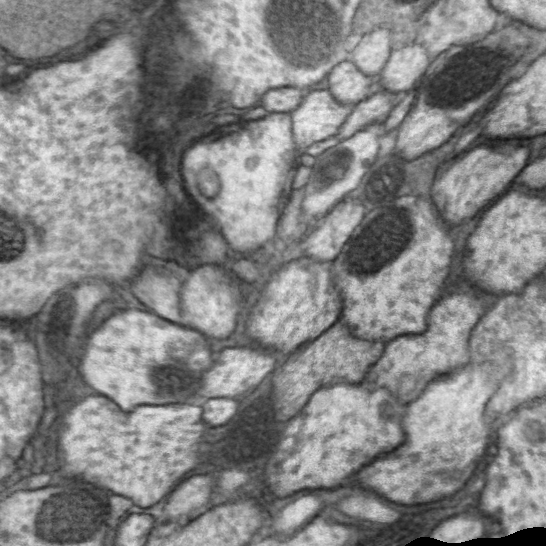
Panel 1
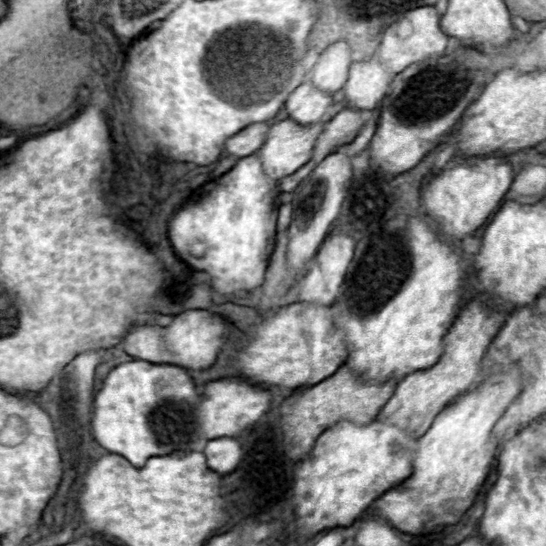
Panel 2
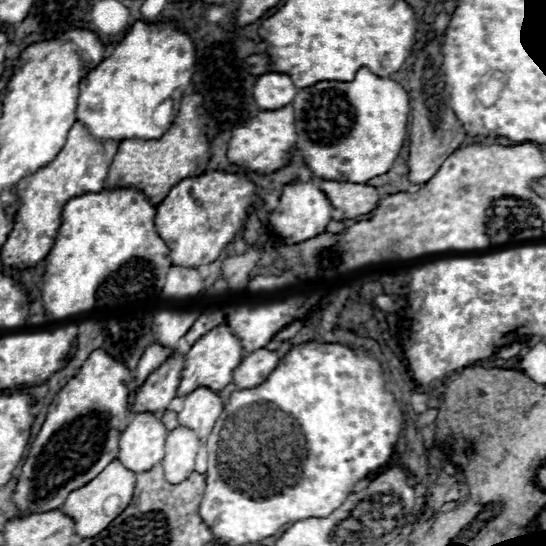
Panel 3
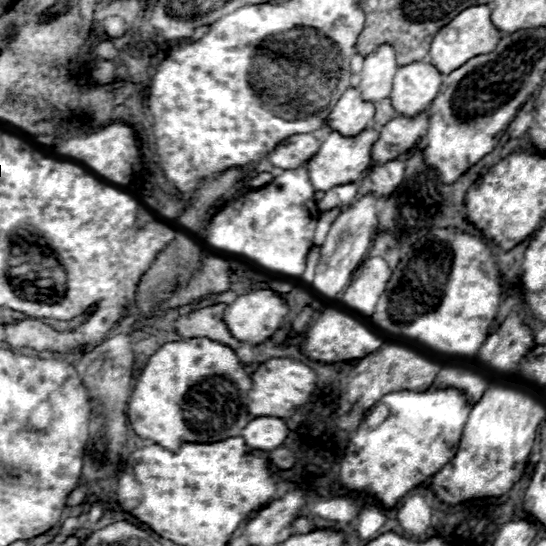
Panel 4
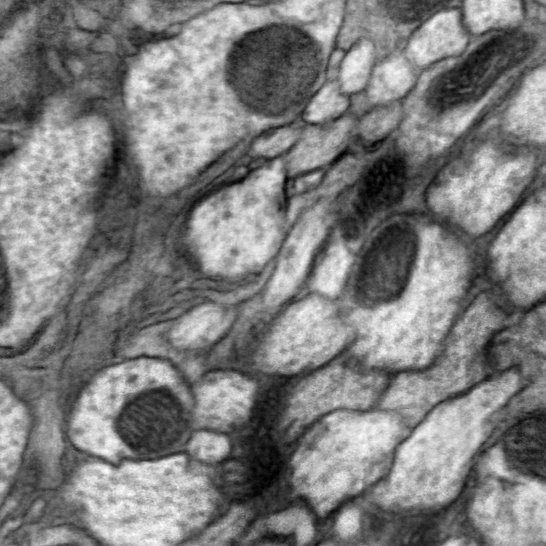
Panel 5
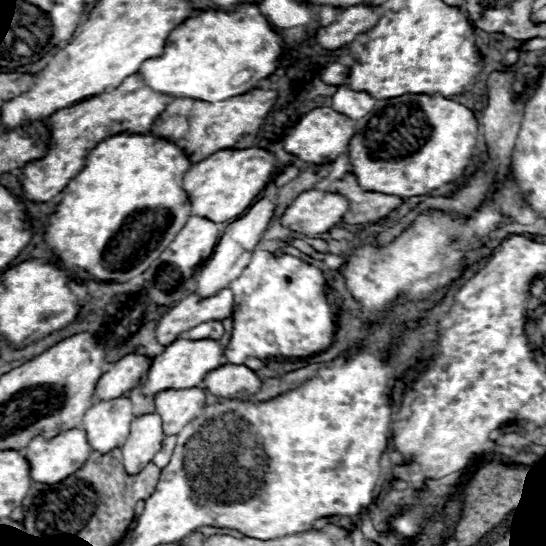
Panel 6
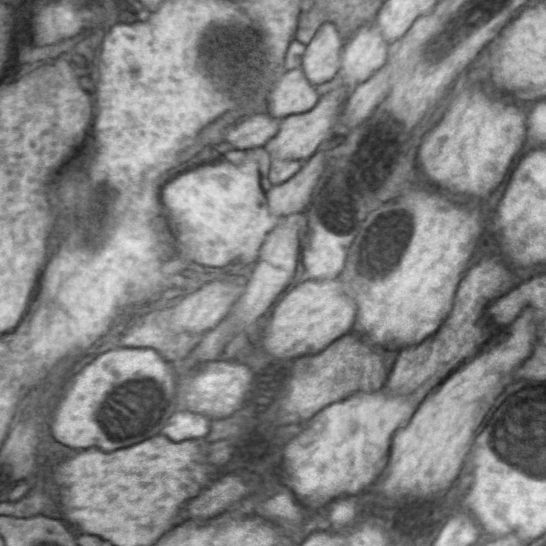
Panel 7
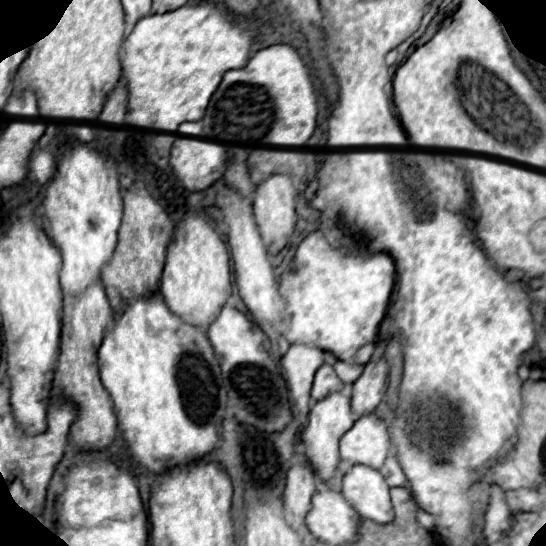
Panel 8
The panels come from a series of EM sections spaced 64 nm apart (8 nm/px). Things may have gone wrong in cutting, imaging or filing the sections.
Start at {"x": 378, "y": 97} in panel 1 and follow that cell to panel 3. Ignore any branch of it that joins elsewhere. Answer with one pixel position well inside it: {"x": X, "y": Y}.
{"x": 154, "y": 394}

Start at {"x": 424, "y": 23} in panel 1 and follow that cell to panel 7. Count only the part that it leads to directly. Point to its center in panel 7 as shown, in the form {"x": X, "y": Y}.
{"x": 399, "y": 13}

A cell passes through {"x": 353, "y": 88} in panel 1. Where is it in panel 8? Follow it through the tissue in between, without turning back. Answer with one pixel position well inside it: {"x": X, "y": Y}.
{"x": 364, "y": 442}

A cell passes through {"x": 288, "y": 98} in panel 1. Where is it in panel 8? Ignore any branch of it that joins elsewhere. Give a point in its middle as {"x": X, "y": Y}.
{"x": 369, "y": 388}

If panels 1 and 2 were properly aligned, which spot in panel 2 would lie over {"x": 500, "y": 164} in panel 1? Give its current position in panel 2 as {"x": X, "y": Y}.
{"x": 485, "y": 183}

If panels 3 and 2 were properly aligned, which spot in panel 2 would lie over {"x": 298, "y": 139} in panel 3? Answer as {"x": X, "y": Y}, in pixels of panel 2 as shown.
{"x": 201, "y": 404}

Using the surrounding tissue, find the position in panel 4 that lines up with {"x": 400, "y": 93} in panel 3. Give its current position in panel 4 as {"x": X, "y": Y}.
{"x": 134, "y": 421}

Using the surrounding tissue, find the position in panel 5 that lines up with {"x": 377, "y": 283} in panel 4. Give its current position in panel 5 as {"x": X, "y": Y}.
{"x": 338, "y": 270}

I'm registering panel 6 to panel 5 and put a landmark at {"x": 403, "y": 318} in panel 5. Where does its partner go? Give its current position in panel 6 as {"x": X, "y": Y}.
{"x": 134, "y": 185}

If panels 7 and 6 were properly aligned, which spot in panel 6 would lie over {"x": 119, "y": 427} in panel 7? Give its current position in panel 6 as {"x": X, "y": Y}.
{"x": 410, "y": 114}

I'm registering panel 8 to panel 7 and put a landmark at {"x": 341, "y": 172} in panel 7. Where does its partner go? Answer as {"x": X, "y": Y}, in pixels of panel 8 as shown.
{"x": 275, "y": 417}

